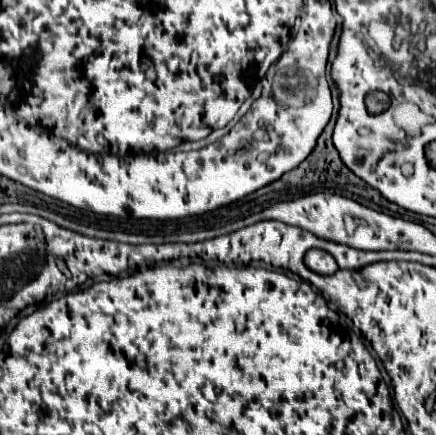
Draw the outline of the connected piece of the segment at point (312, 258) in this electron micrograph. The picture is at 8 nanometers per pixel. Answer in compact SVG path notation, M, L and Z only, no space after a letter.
M310 249L306 253L306 261L304 261L314 273L320 273L320 275L332 275L336 273L338 265L334 261L332 255L328 255L326 251L320 251L320 249Z

